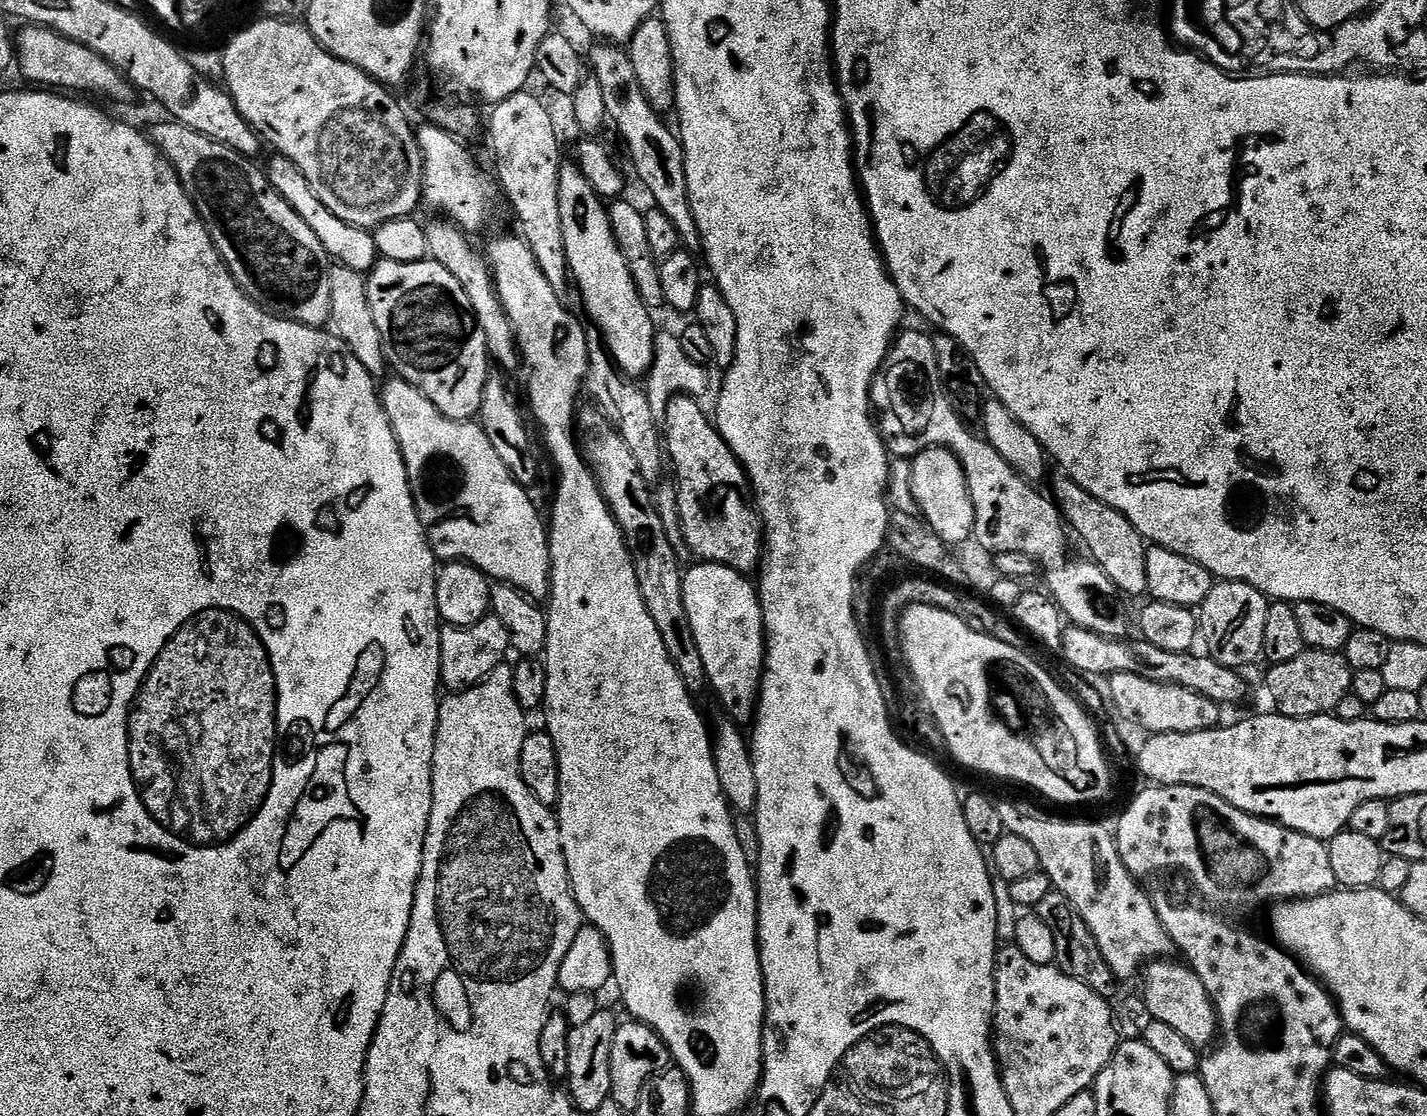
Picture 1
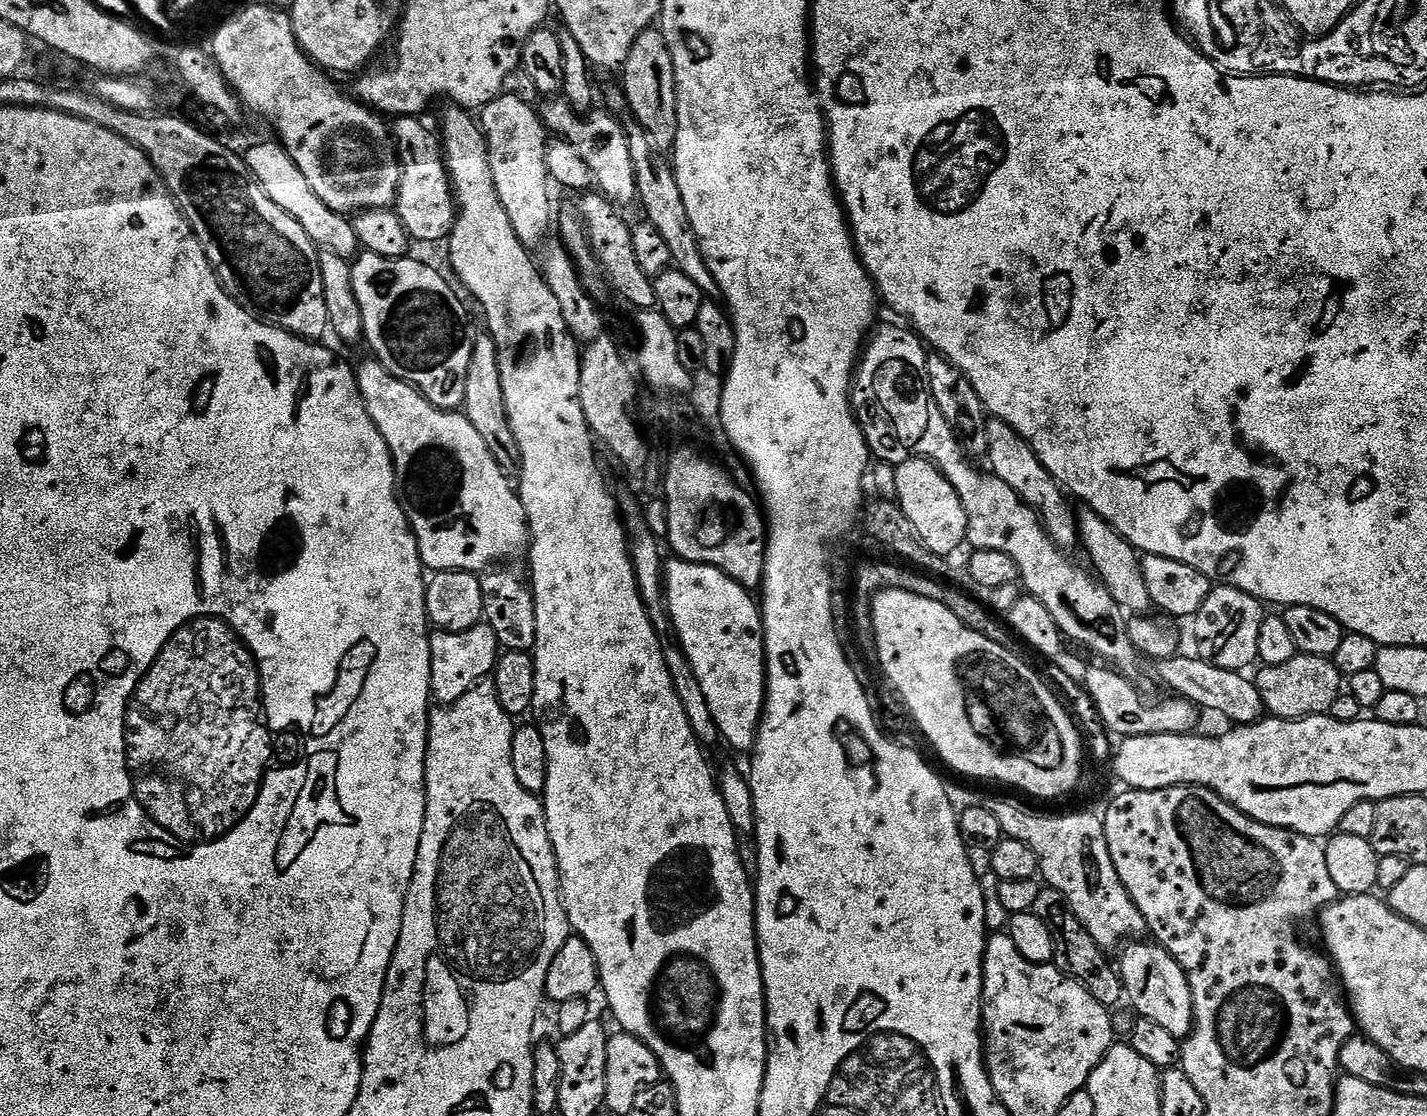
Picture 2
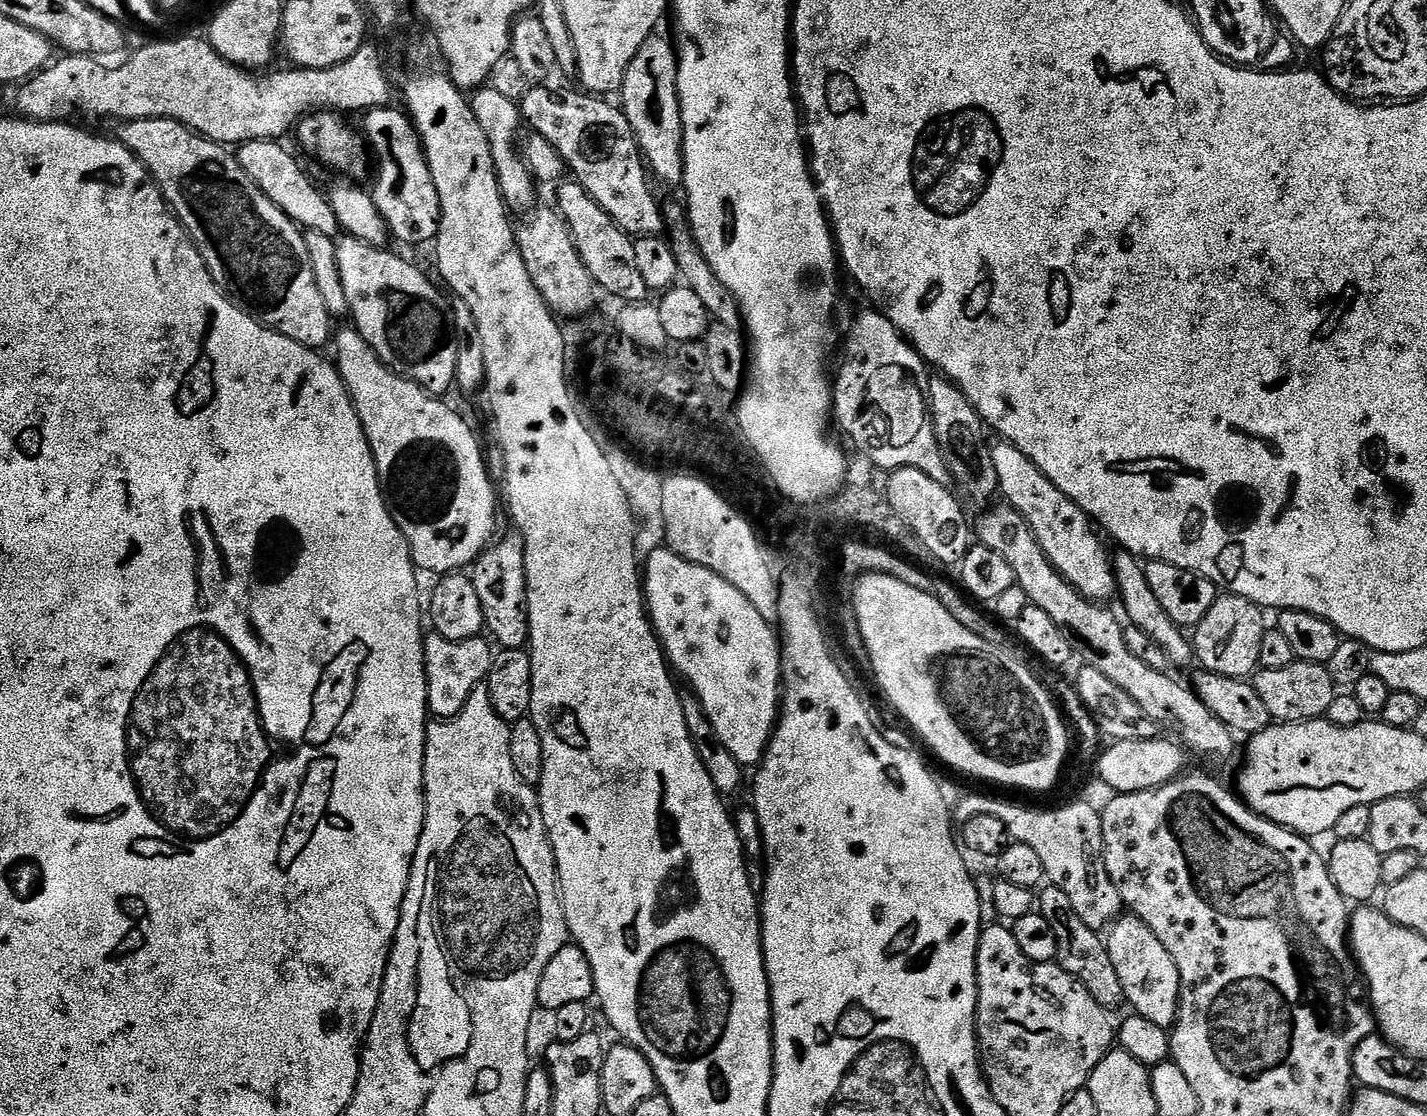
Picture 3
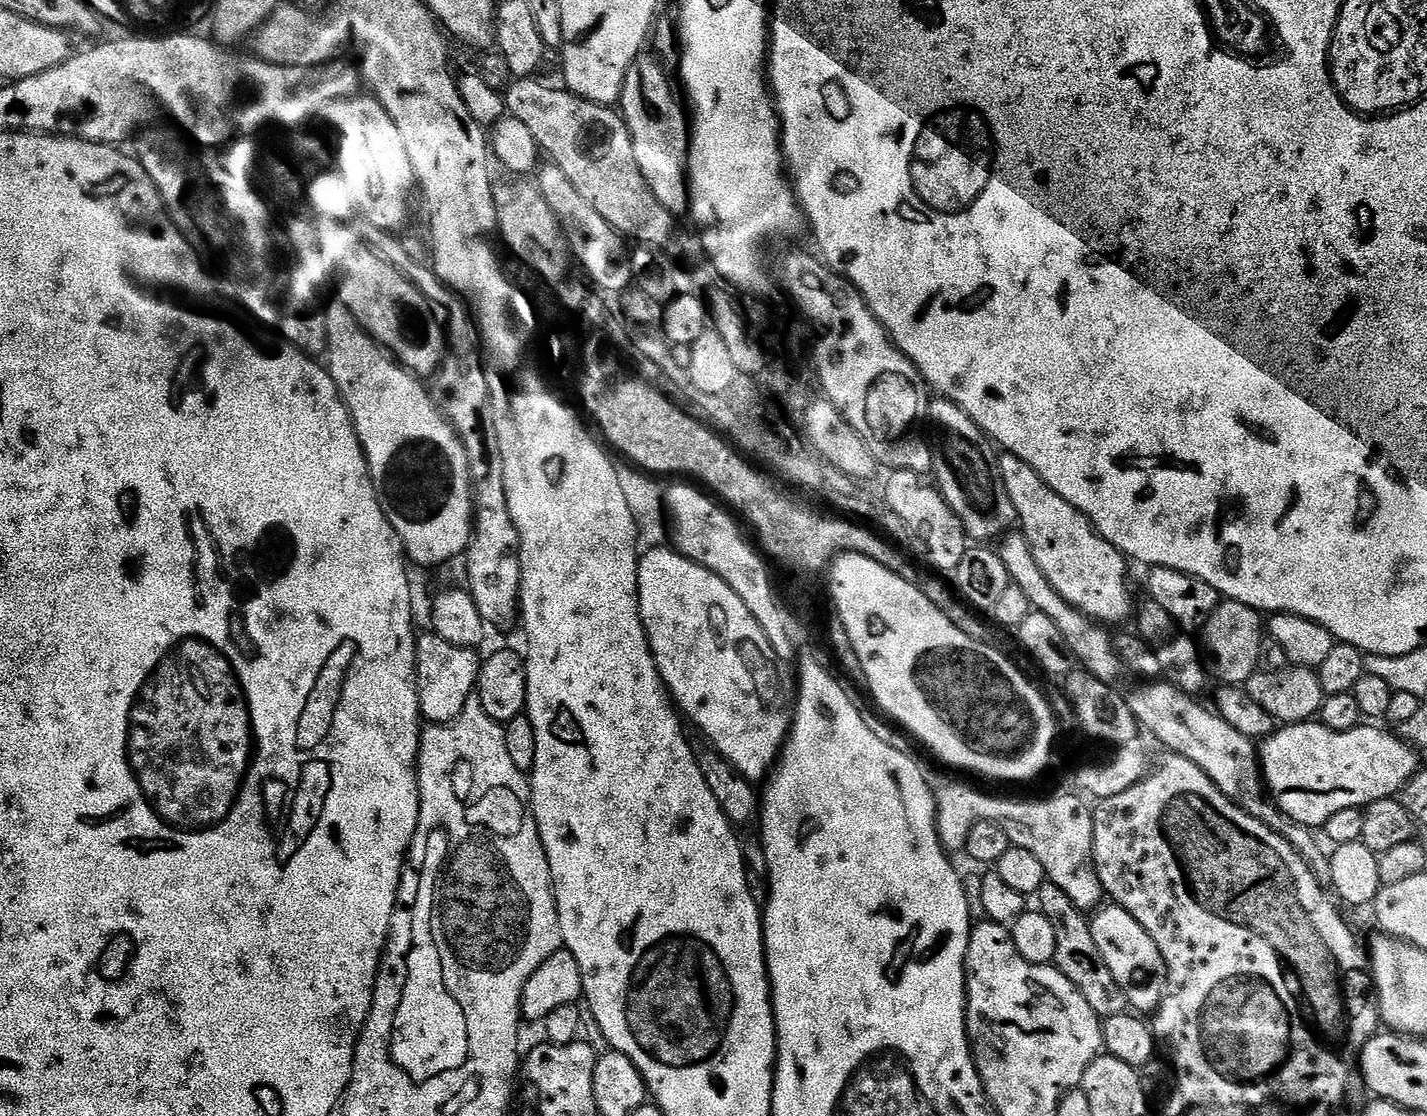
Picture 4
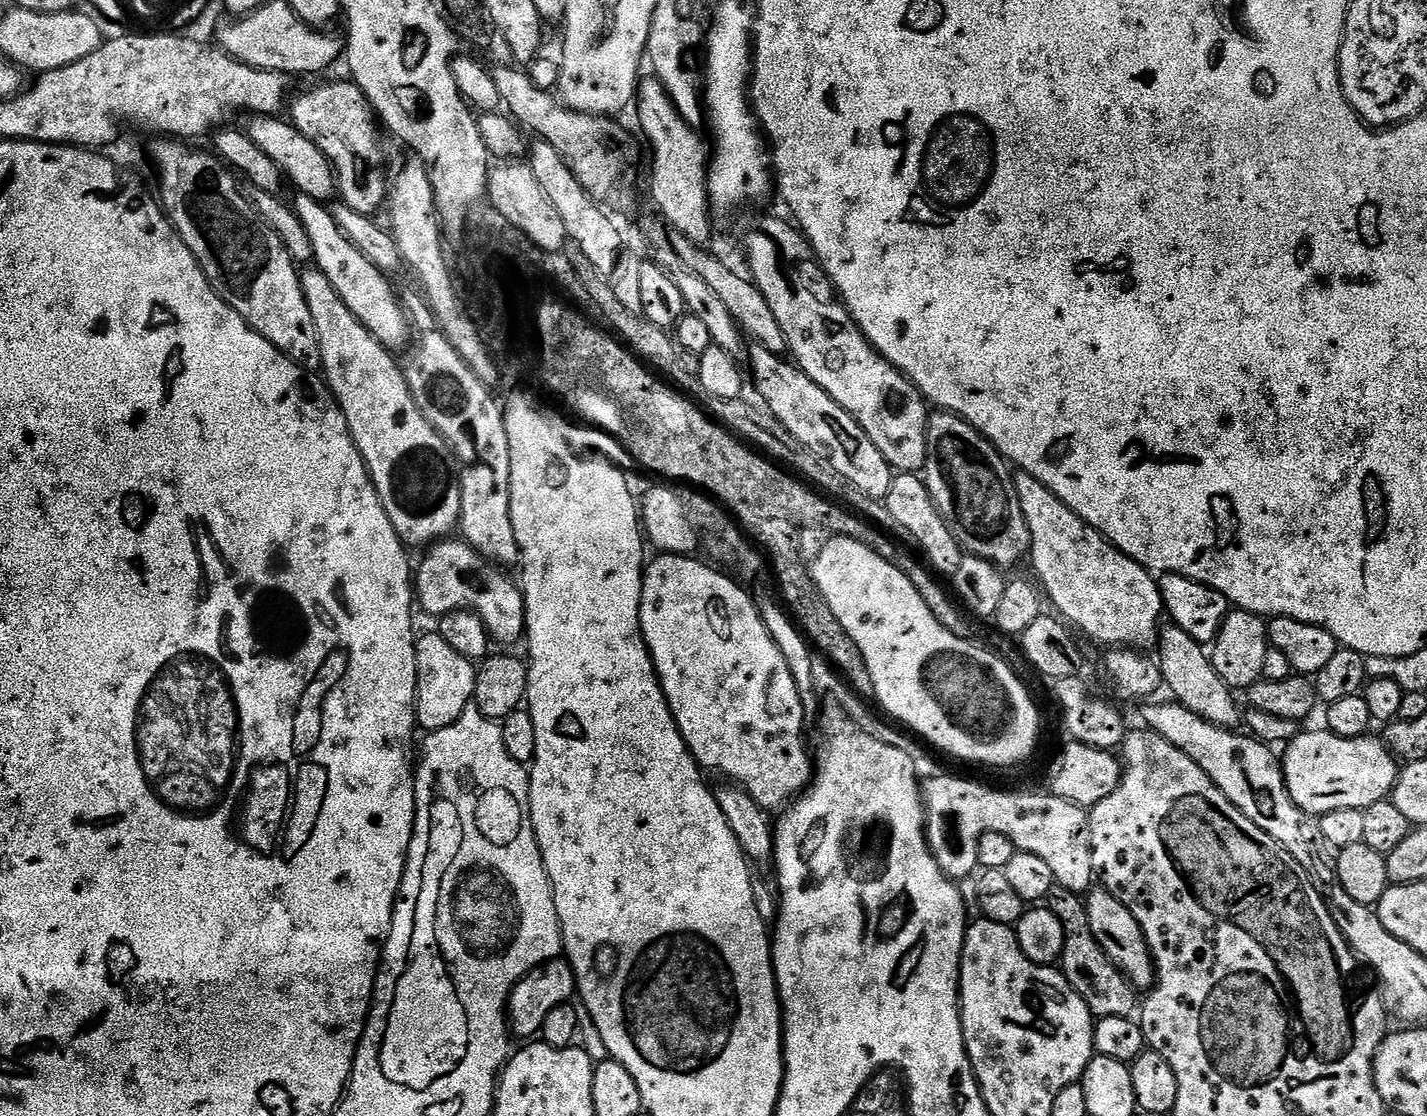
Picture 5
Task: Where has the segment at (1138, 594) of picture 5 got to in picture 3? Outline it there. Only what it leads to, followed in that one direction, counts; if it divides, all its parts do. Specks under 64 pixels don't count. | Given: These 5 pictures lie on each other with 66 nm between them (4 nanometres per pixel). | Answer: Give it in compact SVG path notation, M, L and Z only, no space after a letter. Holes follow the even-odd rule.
M1007 442L993 443L992 457L994 470L998 470L999 495L1005 496L1007 507L1014 509L1028 523L1038 546L1042 546L1060 577L1088 600L1108 602L1111 596L1113 599L1118 592L1114 556L1104 549L1101 533L1094 527L1092 517L1066 498L1066 494L1062 494L1062 490L1058 490L1058 486L1054 486L1054 482L1050 482L1050 478L1046 478L1046 474L1018 450L1018 446Z

